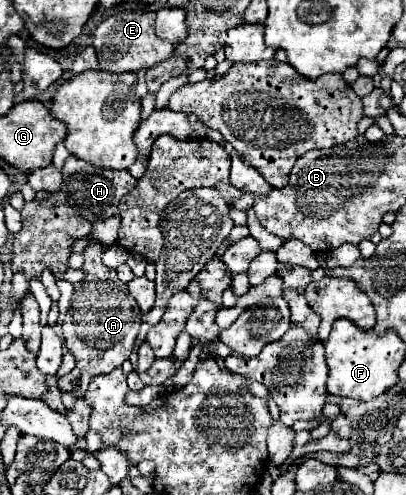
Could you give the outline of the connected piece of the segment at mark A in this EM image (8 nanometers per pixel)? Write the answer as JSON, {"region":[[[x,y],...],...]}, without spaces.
{"region":[[[97,240],[89,242],[83,250],[81,270],[85,272],[85,278],[75,284],[71,304],[63,320],[63,340],[67,350],[75,356],[77,366],[67,376],[59,378],[59,388],[73,392],[79,398],[85,396],[87,384],[93,376],[109,374],[131,356],[143,314],[135,298],[127,294],[127,286],[117,278],[117,272],[101,262],[101,254],[103,246]]]}

